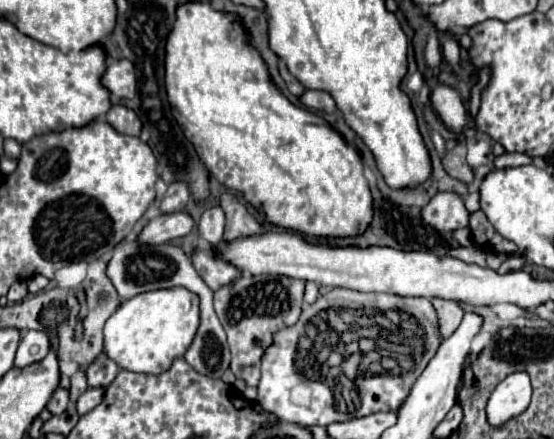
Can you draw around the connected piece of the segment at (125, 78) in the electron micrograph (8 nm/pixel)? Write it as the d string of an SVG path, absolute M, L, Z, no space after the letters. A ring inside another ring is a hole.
M116 60L106 68L102 78L104 86L118 98L134 98L136 94L136 74L130 60Z

